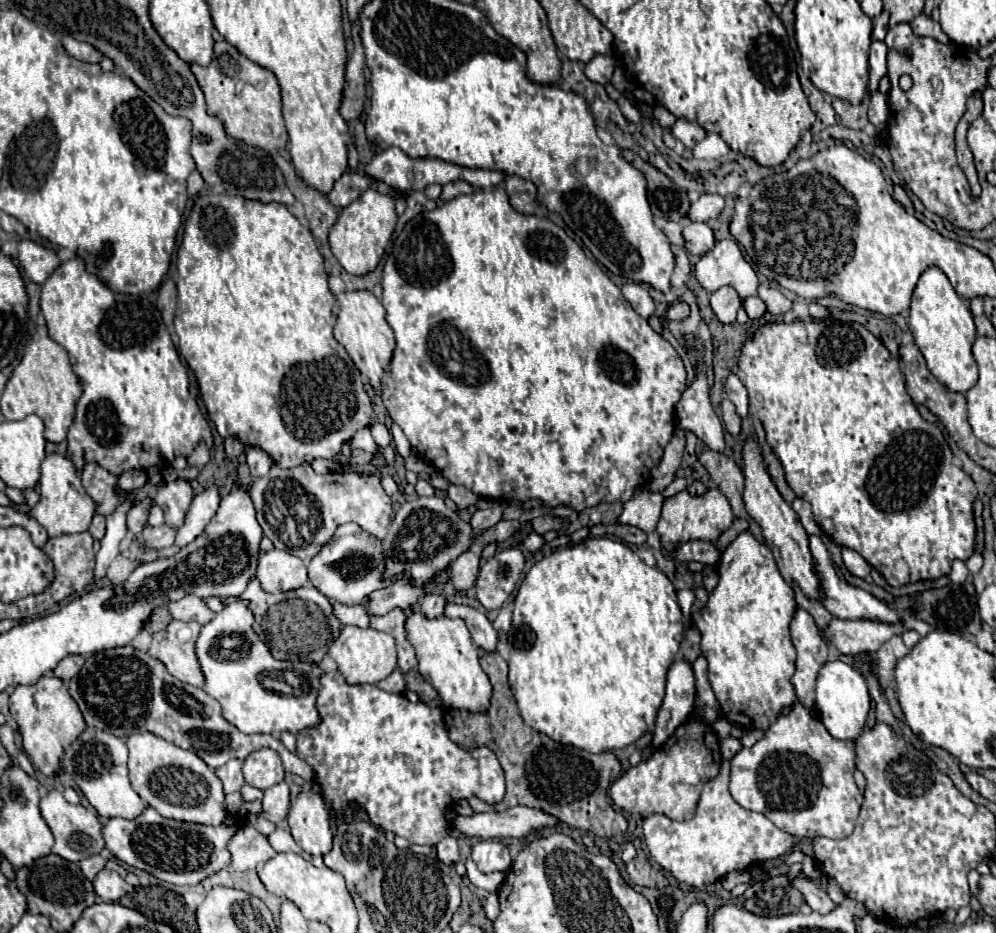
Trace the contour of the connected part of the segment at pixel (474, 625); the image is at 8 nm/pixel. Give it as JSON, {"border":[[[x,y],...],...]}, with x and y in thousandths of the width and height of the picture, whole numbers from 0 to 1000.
{"border":[[[450,646],[448,653],[446,653],[446,659],[448,661],[462,661],[466,663],[472,681],[474,681],[474,687],[476,691],[488,696],[488,698],[498,698],[498,687],[500,687],[500,681],[494,672],[494,668],[490,666],[490,661],[470,648],[458,648],[458,646]]]}

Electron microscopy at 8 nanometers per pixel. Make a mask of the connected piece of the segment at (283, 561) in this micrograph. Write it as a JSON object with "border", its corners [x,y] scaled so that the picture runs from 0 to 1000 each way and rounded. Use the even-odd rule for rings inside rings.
{"border":[[[273,588],[261,595],[257,618],[263,631],[269,636],[291,633],[309,625],[305,601],[281,588]]]}

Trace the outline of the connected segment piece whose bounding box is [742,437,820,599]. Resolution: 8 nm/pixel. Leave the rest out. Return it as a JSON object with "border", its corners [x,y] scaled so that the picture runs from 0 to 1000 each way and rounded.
{"border":[[[755,468],[749,473],[749,477],[745,481],[745,490],[747,490],[747,513],[749,513],[749,520],[747,520],[749,548],[765,565],[765,573],[769,578],[769,584],[777,593],[777,599],[779,599],[779,606],[781,606],[785,618],[789,623],[797,623],[811,640],[823,642],[823,623],[817,614],[815,595],[811,588],[811,571],[803,563],[795,543],[785,535],[779,520],[775,518],[775,513],[769,505],[765,486],[761,481],[761,475]]]}

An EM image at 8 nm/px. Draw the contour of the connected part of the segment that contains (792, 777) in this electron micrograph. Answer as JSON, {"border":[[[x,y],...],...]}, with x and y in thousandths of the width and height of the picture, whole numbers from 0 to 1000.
{"border":[[[803,753],[795,756],[791,766],[781,768],[767,792],[763,792],[757,801],[745,803],[735,811],[735,833],[733,833],[733,850],[741,863],[751,869],[759,869],[769,874],[781,889],[797,895],[797,897],[833,897],[847,899],[857,891],[863,863],[867,859],[865,848],[859,844],[855,826],[857,826],[857,794],[841,794],[837,792],[825,773],[811,764]]]}

